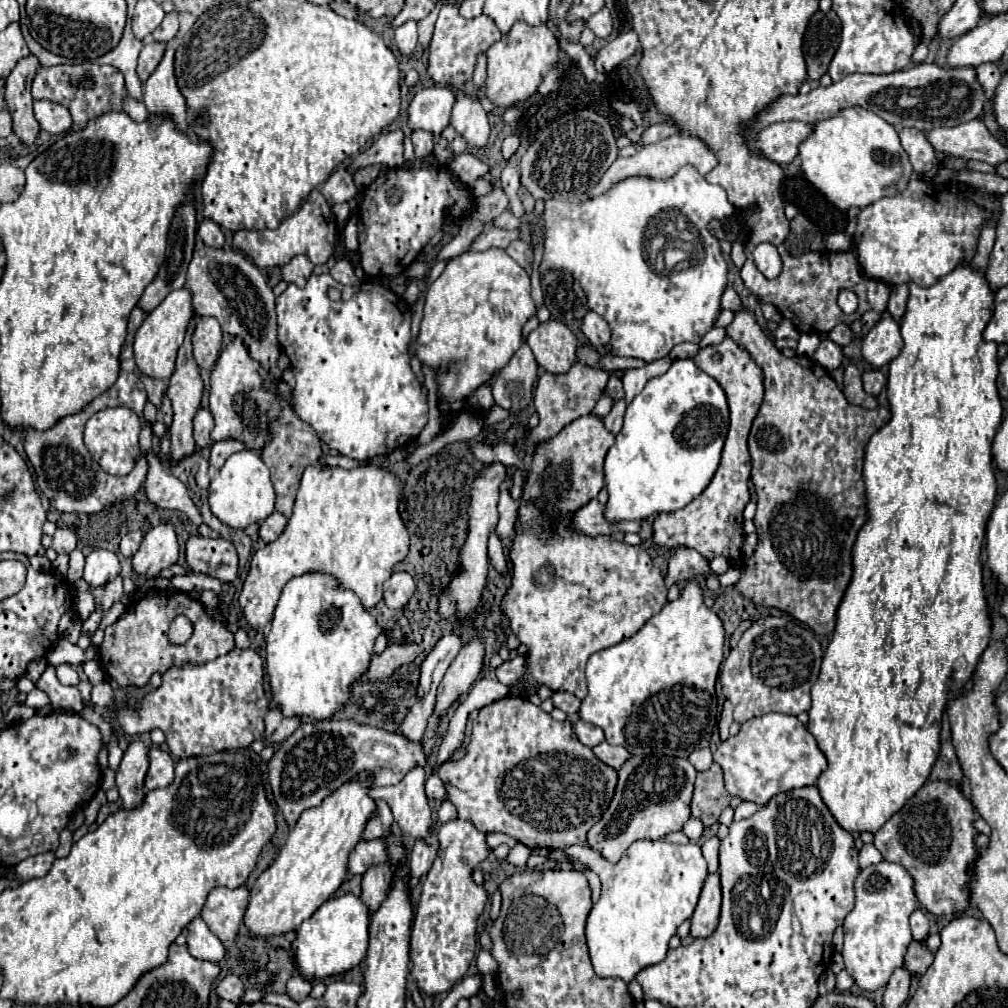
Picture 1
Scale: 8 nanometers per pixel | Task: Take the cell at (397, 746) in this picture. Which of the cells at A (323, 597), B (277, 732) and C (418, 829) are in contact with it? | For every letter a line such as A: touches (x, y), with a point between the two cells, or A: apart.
A: touches (316, 720)
B: touches (290, 735)
C: touches (400, 779)

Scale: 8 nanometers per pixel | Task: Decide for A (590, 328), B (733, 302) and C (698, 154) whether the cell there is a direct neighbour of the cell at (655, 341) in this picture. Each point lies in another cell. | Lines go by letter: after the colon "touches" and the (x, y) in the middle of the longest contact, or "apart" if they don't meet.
A: touches (606, 322)
B: touches (721, 297)
C: touches (645, 177)

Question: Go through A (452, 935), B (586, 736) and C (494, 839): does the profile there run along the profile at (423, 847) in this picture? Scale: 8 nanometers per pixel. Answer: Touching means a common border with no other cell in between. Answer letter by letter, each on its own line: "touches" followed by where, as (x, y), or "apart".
A: touches (436, 855)
B: apart
C: apart

